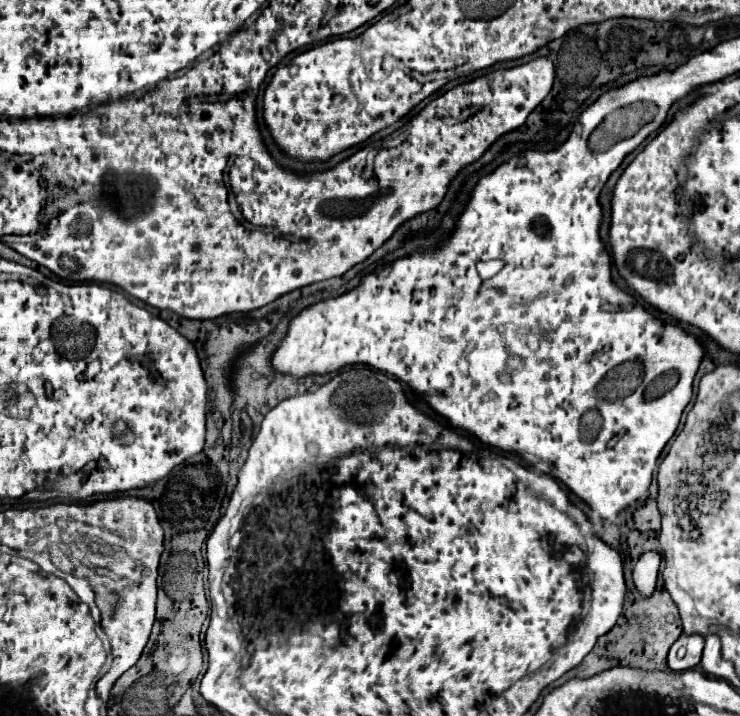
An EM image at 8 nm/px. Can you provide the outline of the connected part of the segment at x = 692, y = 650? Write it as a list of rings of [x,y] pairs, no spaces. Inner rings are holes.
[[[680,636],[668,652],[668,668],[682,672],[694,668],[702,658],[704,638],[702,636]]]

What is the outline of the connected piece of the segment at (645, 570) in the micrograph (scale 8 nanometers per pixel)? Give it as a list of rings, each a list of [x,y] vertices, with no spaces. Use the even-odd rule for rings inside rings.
[[[650,550],[650,552],[644,552],[644,554],[640,556],[640,560],[636,562],[636,566],[634,566],[634,574],[632,574],[632,576],[634,576],[634,584],[636,584],[636,588],[638,588],[644,596],[650,596],[650,594],[654,592],[660,562],[662,562],[660,552]]]

